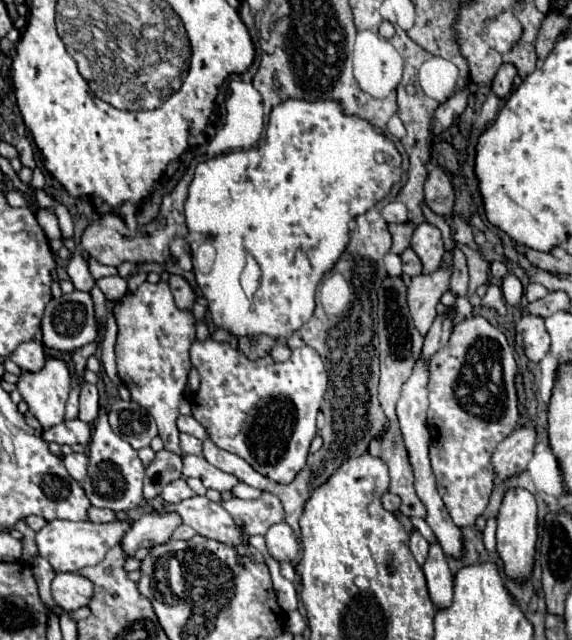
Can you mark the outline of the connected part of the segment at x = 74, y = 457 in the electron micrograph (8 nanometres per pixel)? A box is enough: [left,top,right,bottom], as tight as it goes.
[63,453,87,481]

